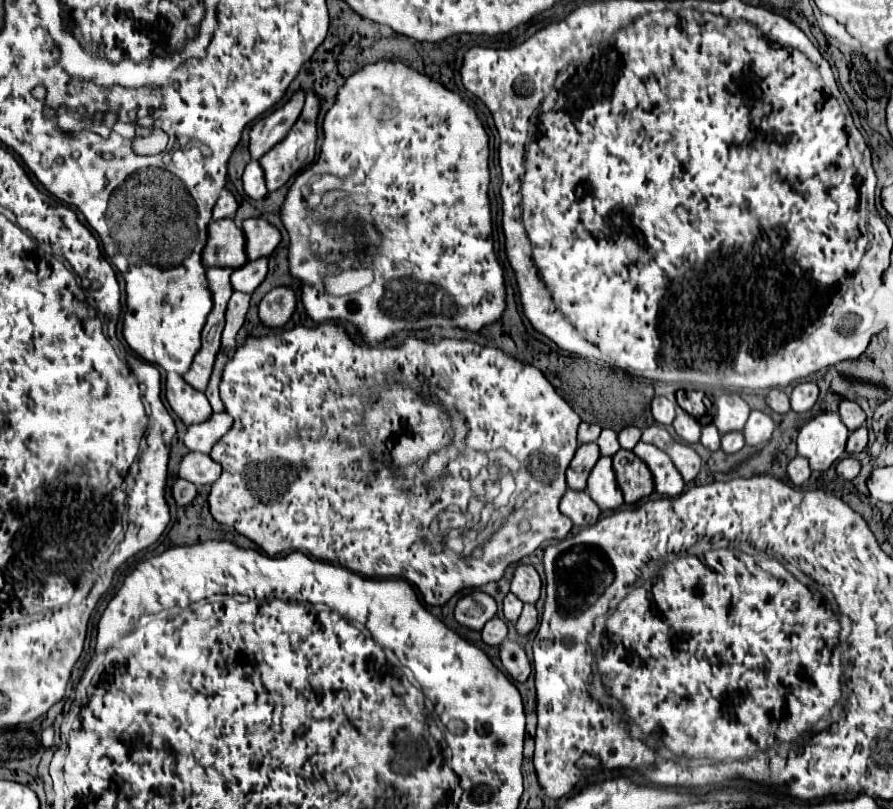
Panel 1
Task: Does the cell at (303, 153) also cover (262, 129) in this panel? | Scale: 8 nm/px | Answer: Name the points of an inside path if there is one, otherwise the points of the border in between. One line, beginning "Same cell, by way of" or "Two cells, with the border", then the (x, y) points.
Two cells, with the border (259, 161), (270, 149), (279, 145), (280, 141), (283, 141), (290, 132), (290, 129), (292, 129), (302, 112), (305, 103), (305, 92)

